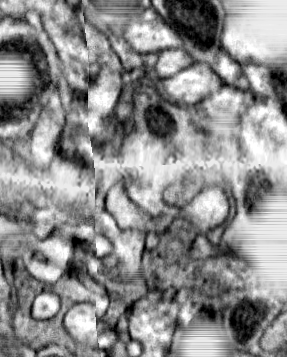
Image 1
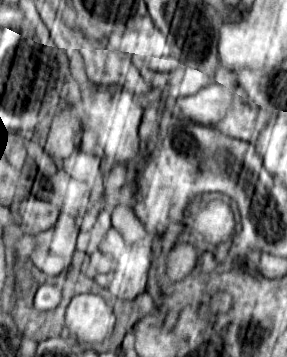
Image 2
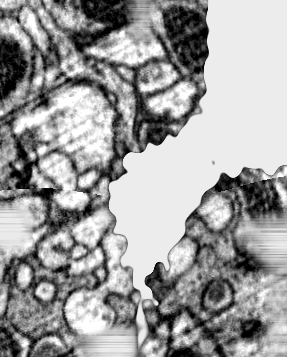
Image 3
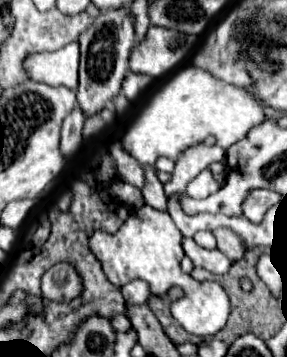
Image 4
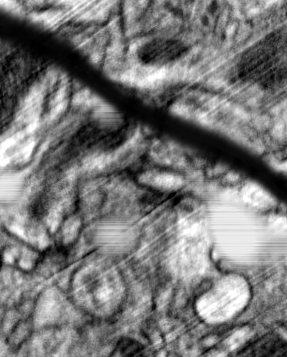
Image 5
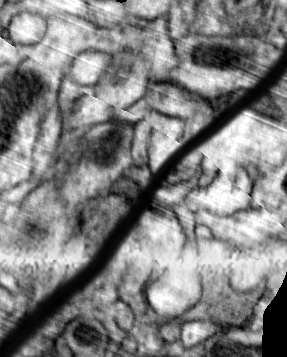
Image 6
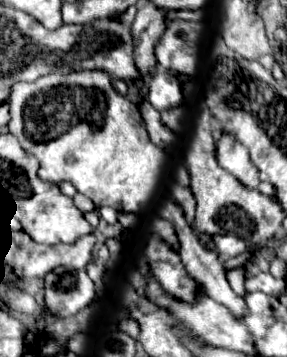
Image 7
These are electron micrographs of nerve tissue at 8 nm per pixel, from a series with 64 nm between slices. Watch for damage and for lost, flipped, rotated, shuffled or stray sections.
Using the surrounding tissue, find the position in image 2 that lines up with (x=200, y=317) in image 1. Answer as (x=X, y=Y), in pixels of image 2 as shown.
(x=206, y=334)

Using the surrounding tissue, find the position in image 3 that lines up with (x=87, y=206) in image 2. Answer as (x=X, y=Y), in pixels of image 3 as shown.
(x=87, y=200)

